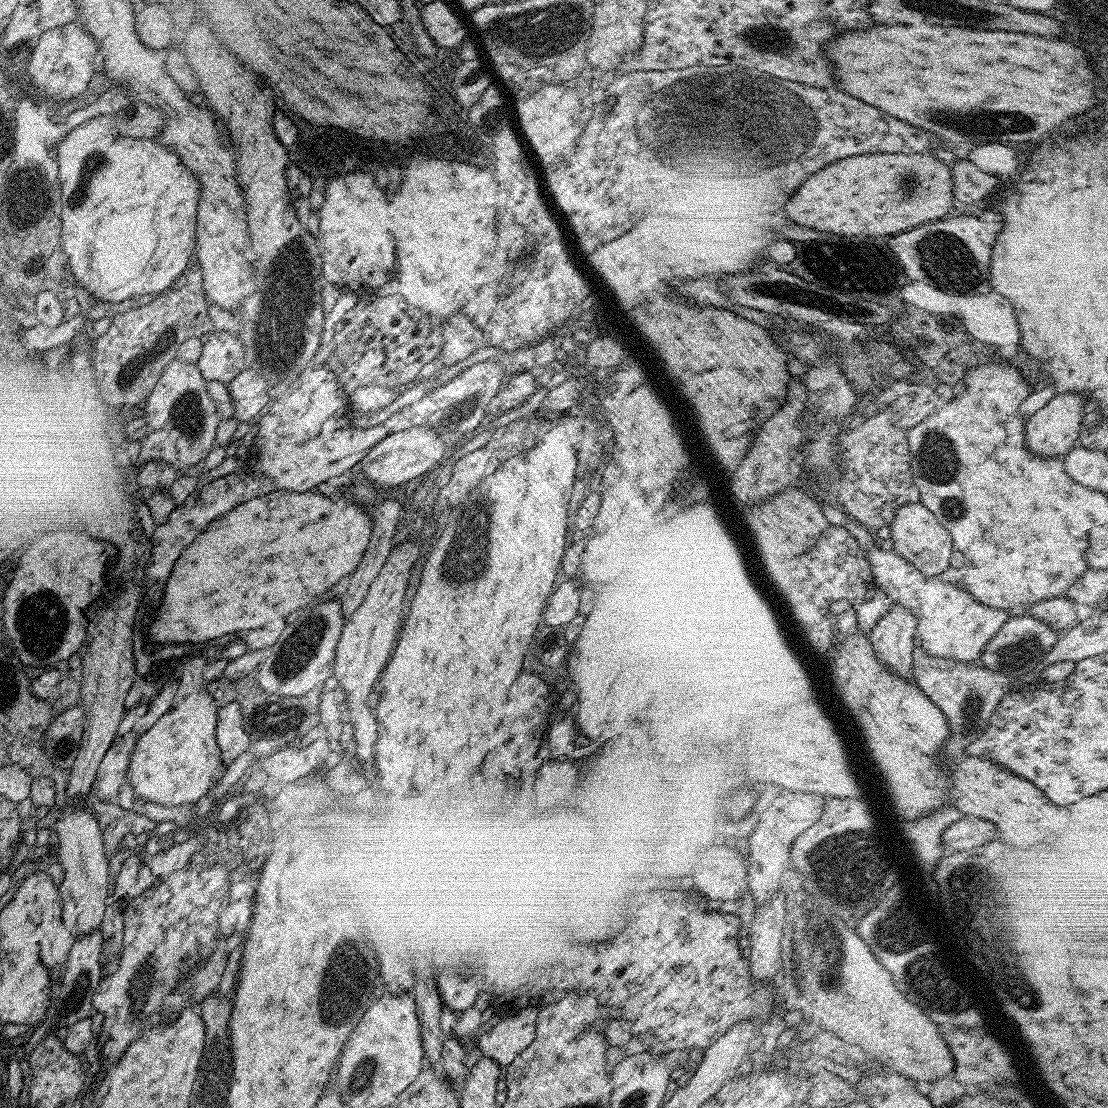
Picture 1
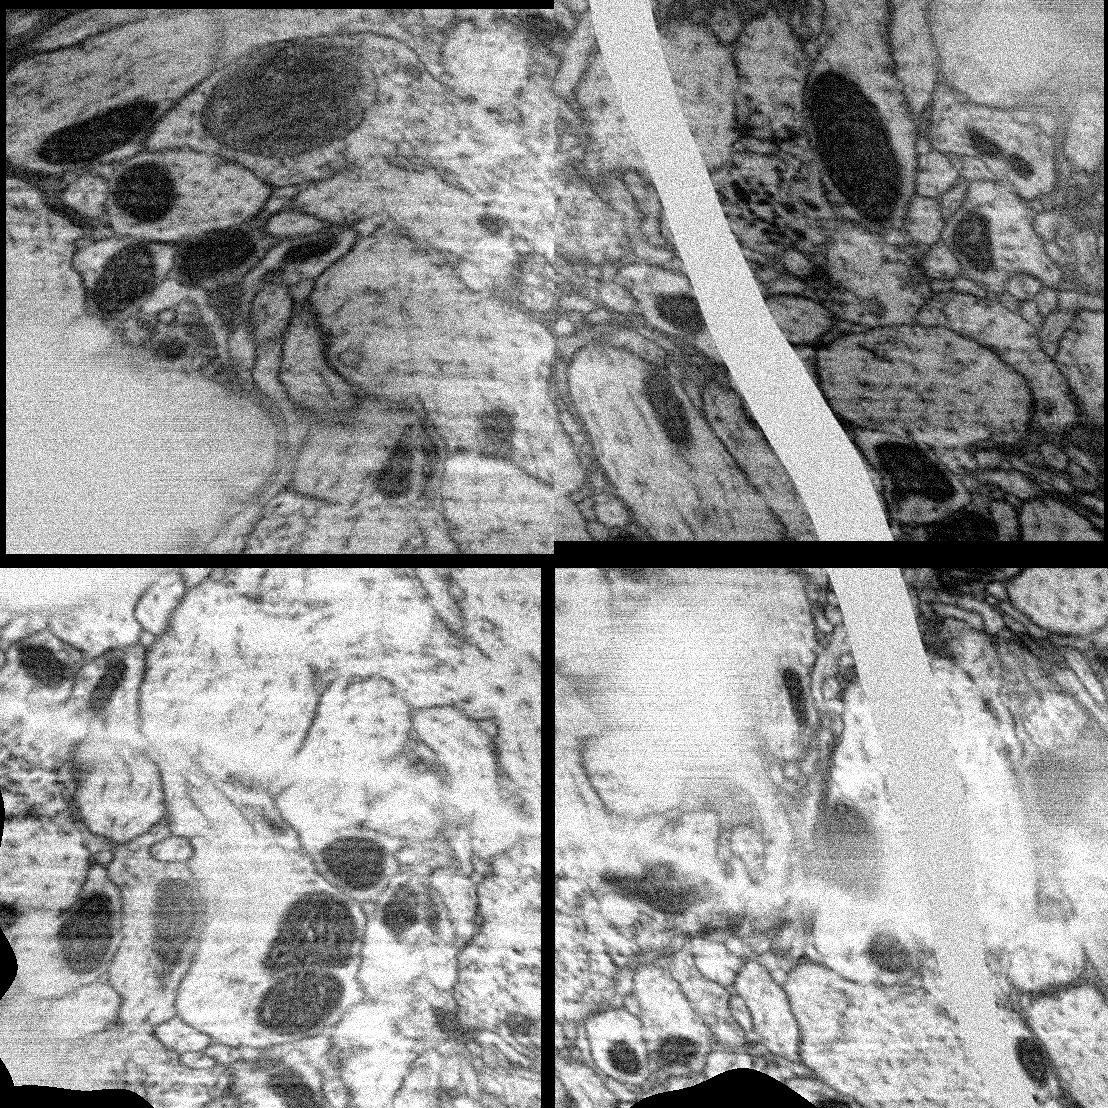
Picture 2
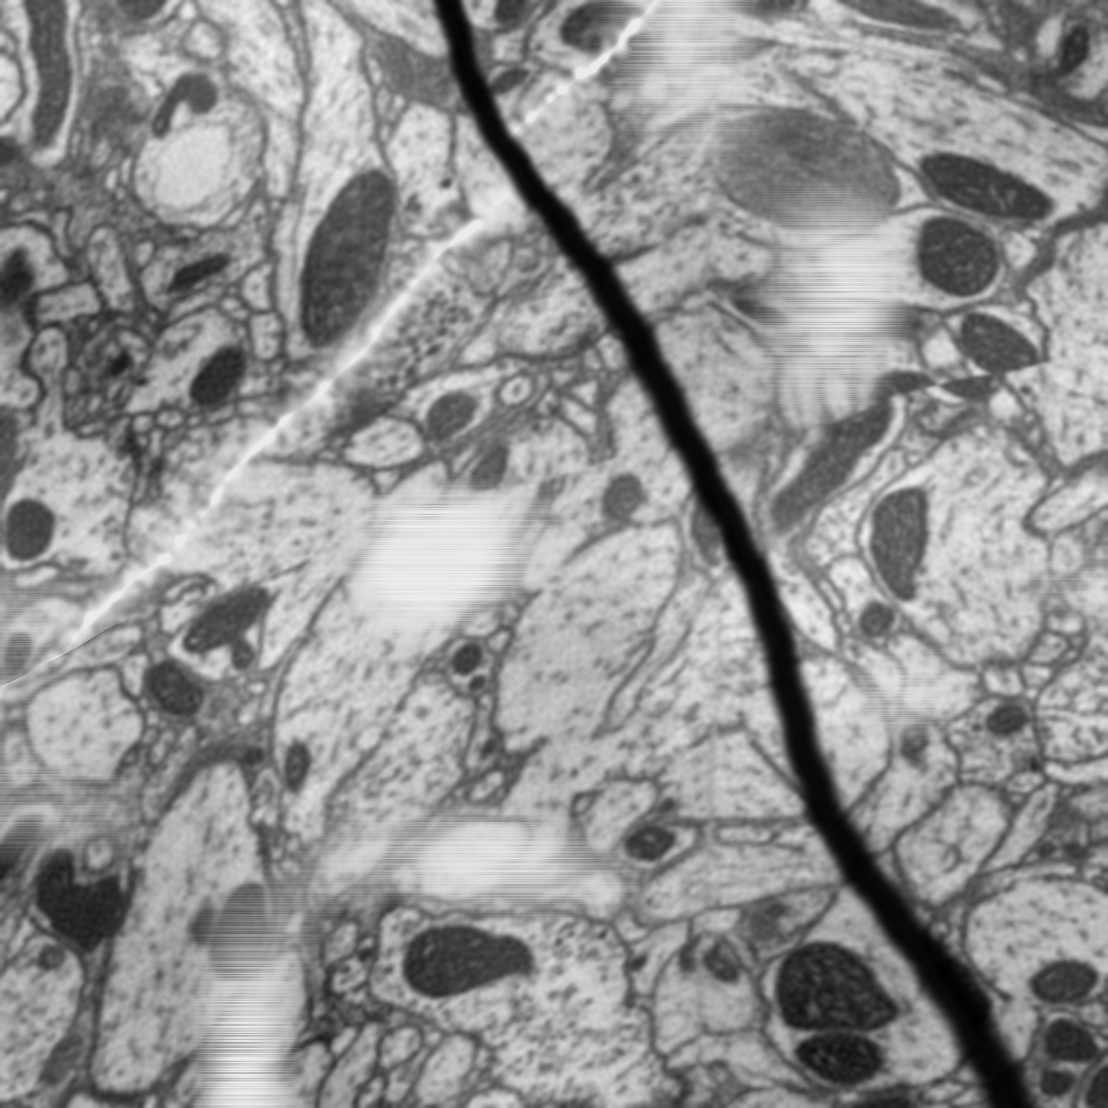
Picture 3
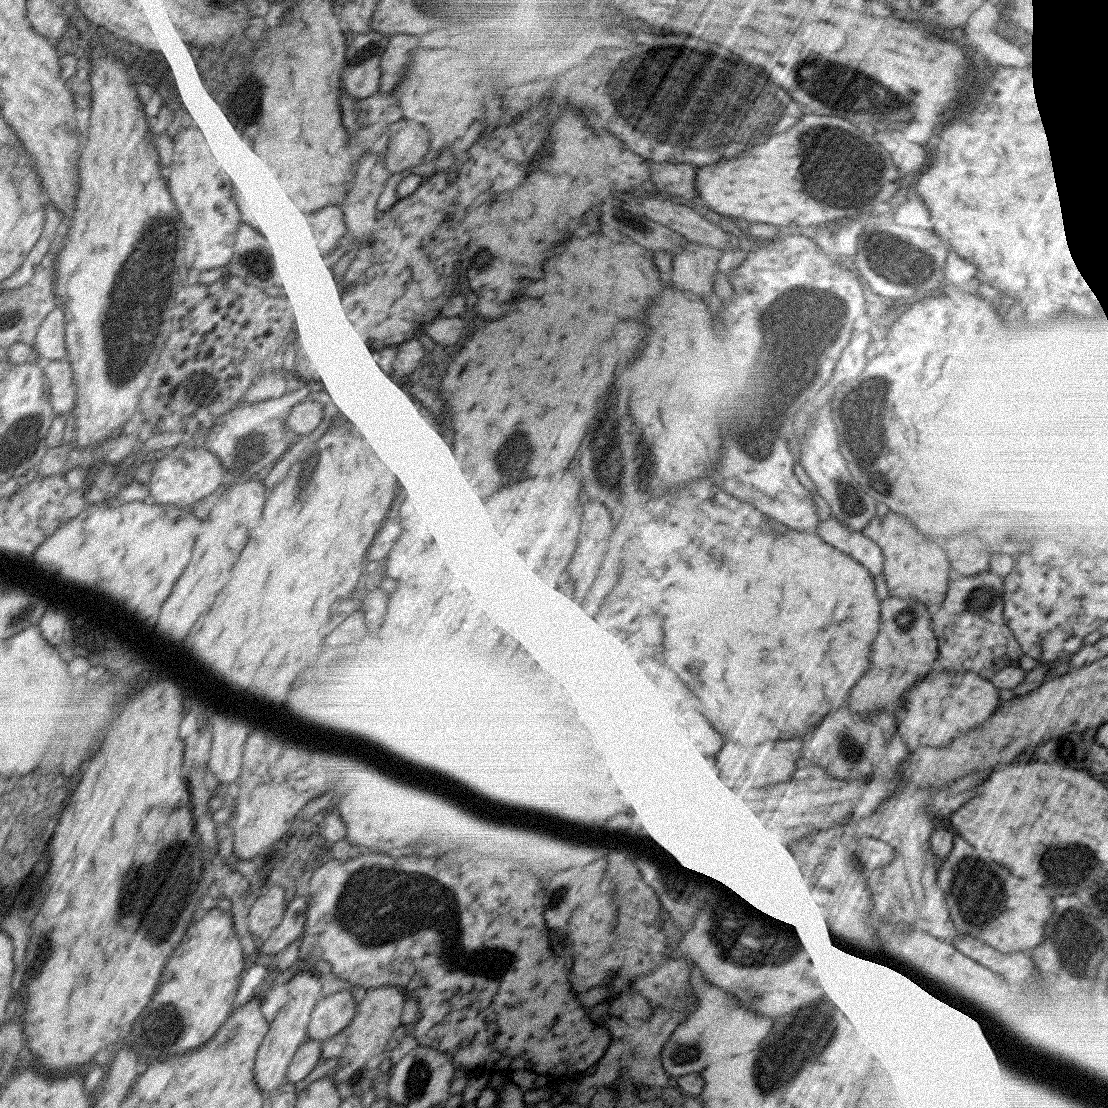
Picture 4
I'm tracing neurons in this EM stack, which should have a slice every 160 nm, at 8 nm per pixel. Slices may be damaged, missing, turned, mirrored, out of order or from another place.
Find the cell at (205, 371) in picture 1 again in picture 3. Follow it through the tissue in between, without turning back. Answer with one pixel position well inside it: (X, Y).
(253, 289)

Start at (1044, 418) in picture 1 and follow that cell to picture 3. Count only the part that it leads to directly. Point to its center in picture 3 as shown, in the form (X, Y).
(1095, 489)

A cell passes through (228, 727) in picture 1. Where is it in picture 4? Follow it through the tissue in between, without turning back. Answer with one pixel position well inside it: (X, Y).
(51, 624)

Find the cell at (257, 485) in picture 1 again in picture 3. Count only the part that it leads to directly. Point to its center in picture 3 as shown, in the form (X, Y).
(154, 530)

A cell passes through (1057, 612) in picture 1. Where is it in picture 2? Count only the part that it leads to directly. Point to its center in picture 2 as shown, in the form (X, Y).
(21, 624)

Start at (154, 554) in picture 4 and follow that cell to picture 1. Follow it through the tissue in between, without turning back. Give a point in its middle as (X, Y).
(269, 556)

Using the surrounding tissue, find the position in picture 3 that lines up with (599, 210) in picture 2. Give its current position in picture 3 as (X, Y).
(551, 295)

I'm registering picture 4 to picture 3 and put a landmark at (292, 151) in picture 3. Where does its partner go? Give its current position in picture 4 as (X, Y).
(91, 187)

